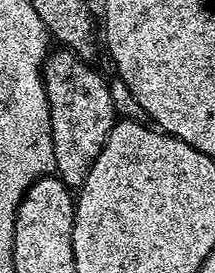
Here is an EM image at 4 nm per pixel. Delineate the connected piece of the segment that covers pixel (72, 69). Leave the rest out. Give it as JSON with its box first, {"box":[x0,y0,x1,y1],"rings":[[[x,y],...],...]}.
{"box":[44,48,118,188],"rings":[[[56,48],[44,59],[44,87],[46,100],[50,108],[50,132],[52,133],[52,147],[56,161],[55,173],[70,188],[83,186],[94,160],[102,152],[106,140],[110,136],[113,126],[118,121],[116,115],[116,102],[112,99],[112,90],[108,82],[95,70],[95,65],[89,64],[79,58],[73,50]]]}

